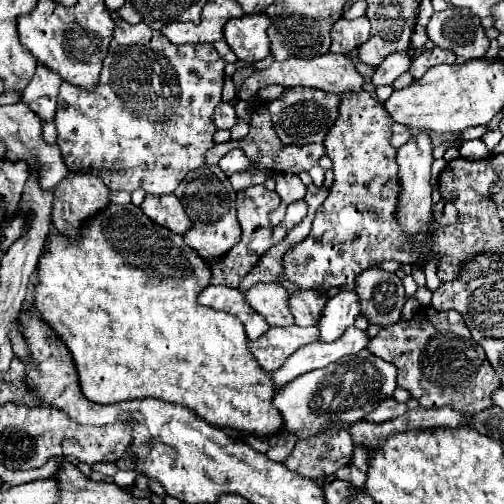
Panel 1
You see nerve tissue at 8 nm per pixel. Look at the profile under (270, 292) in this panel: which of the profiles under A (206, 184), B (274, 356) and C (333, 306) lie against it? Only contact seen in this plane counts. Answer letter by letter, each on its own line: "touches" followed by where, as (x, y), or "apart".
A: apart
B: touches (282, 326)
C: apart

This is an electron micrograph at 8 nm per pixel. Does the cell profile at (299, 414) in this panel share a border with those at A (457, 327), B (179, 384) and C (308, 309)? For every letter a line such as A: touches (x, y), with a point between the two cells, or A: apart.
A: touches (385, 361)
B: touches (280, 415)
C: apart

